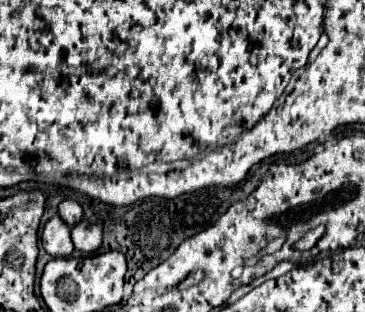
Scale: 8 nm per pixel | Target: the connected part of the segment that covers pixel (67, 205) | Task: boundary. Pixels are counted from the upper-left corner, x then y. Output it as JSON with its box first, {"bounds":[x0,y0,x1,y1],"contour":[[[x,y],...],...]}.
{"bounds":[58,199,82,227],"contour":[[[64,199],[58,205],[58,215],[66,221],[66,225],[74,227],[82,219],[82,207],[74,199]]]}

